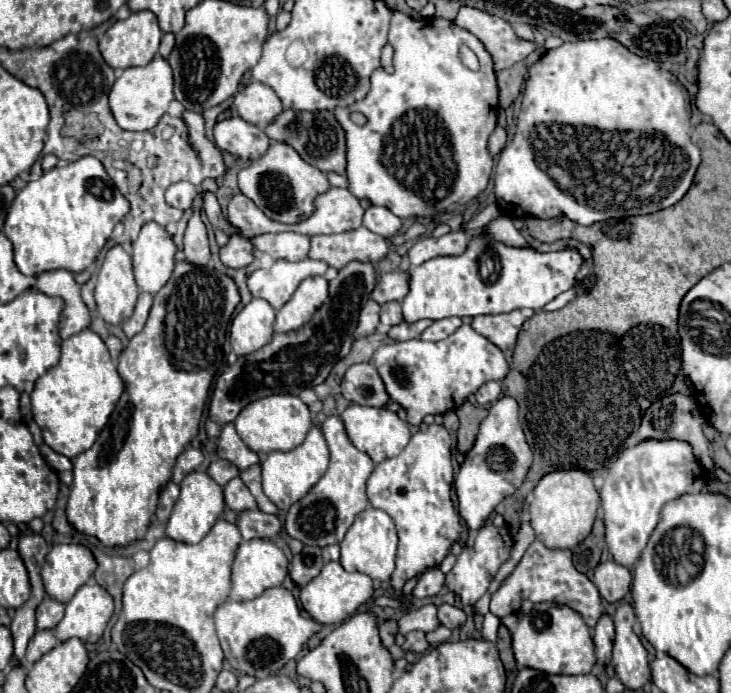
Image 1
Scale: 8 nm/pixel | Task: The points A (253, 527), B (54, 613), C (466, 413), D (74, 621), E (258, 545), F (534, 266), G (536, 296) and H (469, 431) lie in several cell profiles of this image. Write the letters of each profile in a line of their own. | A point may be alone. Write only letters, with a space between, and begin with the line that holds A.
A
B
C H
D
E
F G

